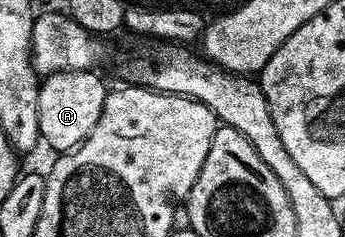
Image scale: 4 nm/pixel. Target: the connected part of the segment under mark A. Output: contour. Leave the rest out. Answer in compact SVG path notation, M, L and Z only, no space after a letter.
M85 69L84 71L60 71L47 73L41 78L39 87L39 135L43 142L47 141L55 150L55 154L69 153L77 149L84 139L96 127L96 119L100 119L100 111L104 111L104 99L108 92L97 72Z

